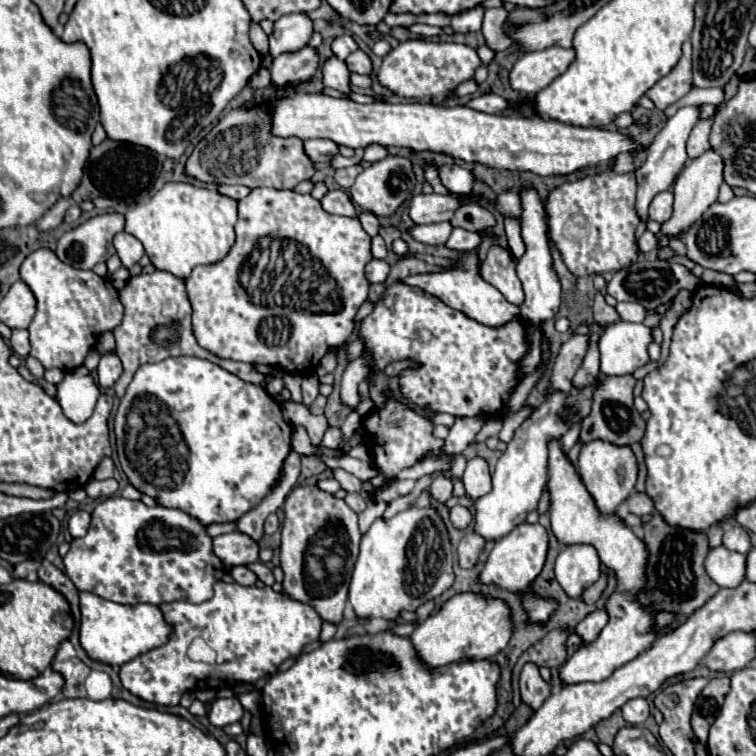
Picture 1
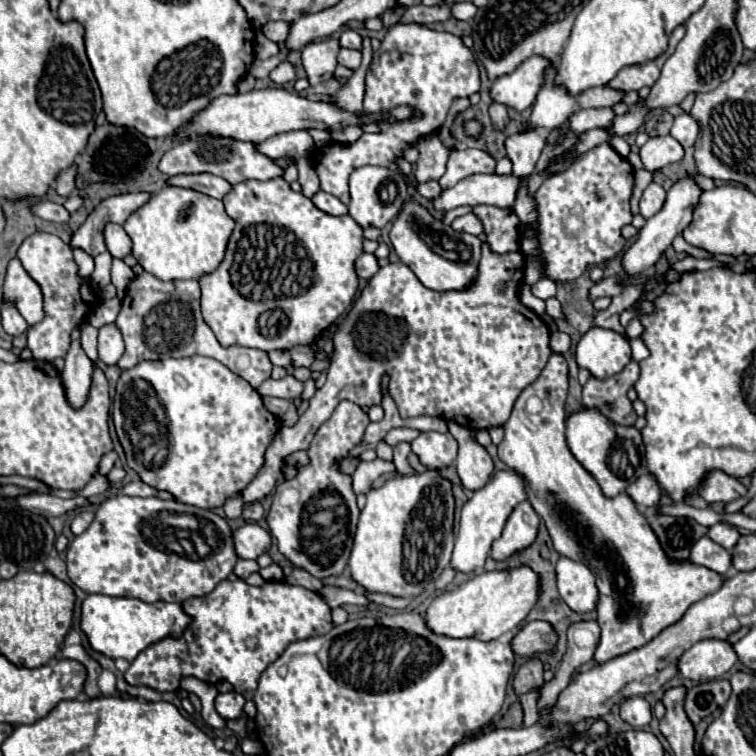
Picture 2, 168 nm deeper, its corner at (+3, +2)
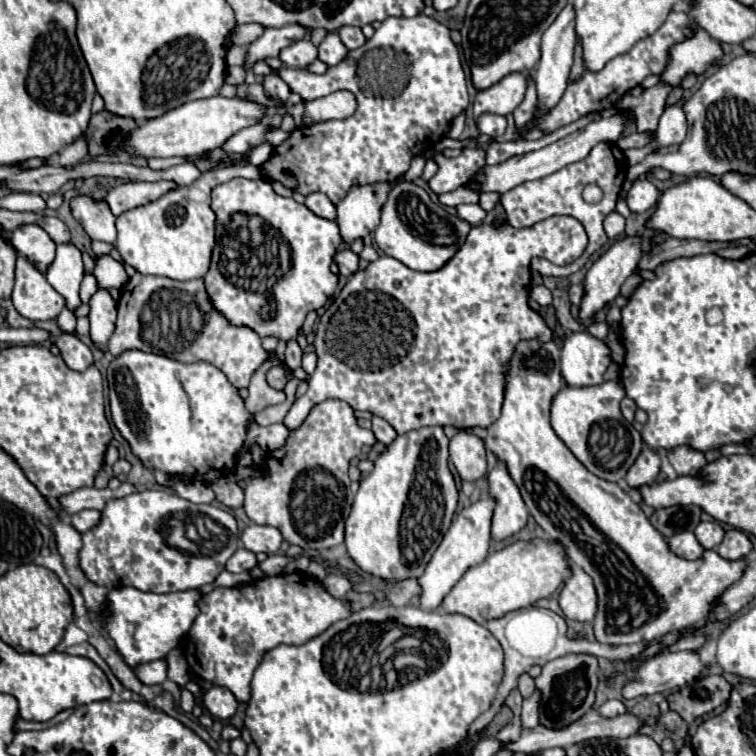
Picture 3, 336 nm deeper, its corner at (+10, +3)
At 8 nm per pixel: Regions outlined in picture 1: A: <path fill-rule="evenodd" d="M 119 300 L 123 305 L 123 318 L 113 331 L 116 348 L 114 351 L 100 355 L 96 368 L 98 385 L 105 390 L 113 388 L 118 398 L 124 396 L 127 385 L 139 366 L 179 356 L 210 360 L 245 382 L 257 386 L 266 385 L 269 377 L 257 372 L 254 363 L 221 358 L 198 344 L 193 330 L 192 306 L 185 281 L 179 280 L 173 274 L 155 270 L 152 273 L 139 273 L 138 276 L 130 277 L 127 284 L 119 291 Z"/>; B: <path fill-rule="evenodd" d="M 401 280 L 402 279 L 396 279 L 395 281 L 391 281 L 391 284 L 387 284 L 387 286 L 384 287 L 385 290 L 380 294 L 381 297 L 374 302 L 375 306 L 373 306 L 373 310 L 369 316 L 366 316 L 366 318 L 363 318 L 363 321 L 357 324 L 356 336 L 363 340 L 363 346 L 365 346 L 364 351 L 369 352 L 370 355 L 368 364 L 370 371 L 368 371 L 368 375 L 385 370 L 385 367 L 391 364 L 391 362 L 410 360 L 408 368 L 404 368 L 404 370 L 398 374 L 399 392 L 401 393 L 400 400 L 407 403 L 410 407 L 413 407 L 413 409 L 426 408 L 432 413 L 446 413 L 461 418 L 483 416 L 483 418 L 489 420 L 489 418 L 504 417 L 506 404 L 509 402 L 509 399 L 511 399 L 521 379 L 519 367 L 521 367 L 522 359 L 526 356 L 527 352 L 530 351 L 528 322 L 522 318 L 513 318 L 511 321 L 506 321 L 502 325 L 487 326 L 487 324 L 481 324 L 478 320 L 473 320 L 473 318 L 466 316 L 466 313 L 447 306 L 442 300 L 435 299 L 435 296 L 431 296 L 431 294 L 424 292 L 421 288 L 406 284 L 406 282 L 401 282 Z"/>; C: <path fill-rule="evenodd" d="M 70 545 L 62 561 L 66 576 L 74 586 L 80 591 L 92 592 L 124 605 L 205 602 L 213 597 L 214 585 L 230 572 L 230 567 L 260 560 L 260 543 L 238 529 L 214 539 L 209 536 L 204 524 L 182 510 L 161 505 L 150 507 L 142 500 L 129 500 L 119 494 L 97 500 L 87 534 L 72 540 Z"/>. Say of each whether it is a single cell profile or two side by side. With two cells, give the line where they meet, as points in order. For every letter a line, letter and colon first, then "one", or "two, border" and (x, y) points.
A: two, border (114, 350), (121, 362), (122, 371), (114, 382), (113, 387)
B: one
C: two, border (213, 538), (214, 553), (229, 567)

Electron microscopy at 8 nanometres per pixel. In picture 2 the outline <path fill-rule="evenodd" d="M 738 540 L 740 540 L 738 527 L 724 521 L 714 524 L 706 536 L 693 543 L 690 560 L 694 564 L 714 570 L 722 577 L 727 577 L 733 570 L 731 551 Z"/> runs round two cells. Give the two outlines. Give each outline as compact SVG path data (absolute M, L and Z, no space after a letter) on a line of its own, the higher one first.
M720 522L709 528L708 538L720 544L722 548L732 551L738 540L740 540L740 532L738 527L728 524L728 522Z
M707 535L693 543L690 560L694 564L714 570L722 577L727 577L733 570L731 551L722 548L720 544L716 544Z

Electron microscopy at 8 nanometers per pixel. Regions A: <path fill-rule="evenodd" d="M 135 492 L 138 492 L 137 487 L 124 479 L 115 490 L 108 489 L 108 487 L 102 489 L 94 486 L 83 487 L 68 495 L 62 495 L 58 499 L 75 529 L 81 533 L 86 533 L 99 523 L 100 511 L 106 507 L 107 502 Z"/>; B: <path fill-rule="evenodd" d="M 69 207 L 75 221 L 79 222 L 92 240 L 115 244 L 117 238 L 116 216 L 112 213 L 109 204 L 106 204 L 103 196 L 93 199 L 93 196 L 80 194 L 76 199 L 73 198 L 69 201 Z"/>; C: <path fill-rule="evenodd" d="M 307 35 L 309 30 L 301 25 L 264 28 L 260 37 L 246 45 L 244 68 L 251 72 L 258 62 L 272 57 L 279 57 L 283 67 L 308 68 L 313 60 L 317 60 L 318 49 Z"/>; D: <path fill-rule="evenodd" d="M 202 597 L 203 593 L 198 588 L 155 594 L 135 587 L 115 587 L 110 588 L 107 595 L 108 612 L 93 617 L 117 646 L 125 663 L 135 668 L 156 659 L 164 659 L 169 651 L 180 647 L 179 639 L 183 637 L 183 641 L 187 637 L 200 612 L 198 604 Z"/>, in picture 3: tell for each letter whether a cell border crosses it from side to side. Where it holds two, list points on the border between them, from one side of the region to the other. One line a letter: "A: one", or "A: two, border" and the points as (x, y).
A: two, border (99, 512), (94, 508), (85, 508), (74, 512), (68, 517)
B: one
C: two, border (307, 36), (285, 46), (277, 54), (278, 56)
D: one

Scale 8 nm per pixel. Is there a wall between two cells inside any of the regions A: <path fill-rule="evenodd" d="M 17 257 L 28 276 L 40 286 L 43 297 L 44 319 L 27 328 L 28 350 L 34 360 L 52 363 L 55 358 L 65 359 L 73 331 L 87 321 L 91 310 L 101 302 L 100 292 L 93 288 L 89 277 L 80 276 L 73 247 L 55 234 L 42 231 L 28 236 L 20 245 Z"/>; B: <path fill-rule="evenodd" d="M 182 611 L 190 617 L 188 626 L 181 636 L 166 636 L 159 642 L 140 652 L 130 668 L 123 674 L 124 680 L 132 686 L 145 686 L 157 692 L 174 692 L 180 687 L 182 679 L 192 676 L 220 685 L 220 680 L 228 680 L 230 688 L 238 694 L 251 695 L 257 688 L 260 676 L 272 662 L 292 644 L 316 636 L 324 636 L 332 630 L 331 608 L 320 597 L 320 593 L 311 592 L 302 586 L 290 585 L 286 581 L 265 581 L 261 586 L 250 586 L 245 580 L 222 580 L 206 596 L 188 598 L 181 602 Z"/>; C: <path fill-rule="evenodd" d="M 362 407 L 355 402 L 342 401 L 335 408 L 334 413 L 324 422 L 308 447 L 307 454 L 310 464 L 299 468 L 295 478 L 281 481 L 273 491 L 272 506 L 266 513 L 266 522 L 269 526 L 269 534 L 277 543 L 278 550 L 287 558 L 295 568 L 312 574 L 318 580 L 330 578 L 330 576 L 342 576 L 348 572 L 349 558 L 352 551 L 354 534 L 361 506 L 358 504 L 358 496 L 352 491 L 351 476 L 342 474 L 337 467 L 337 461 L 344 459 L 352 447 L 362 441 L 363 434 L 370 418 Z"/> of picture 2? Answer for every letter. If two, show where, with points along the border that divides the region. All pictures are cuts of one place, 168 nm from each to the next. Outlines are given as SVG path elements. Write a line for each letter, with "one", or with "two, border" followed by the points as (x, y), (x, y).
A: one
B: one
C: one

